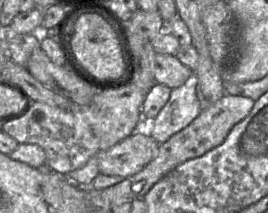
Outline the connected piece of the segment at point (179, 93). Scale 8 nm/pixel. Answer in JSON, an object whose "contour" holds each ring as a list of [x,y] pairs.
{"contour":[[[193,74],[187,81],[171,90],[169,100],[154,119],[151,137],[159,144],[187,127],[202,111],[196,95],[198,77]]]}

